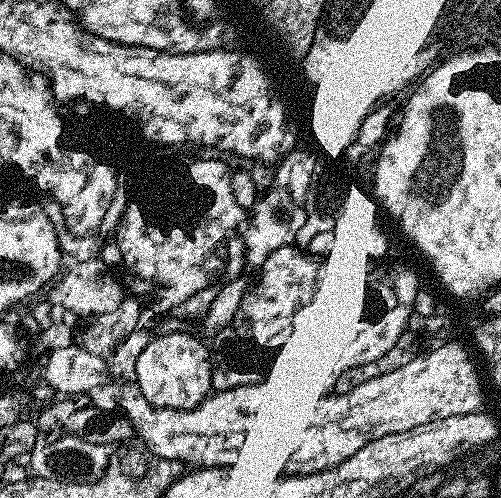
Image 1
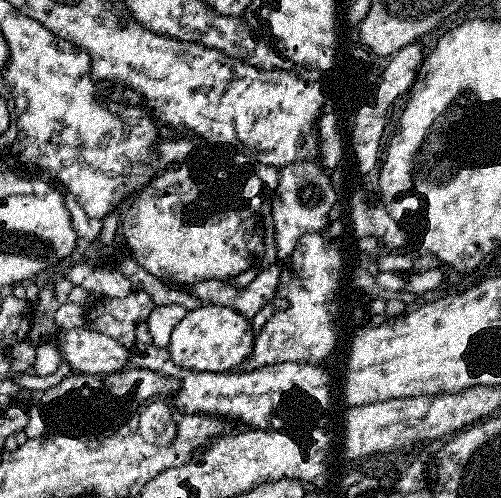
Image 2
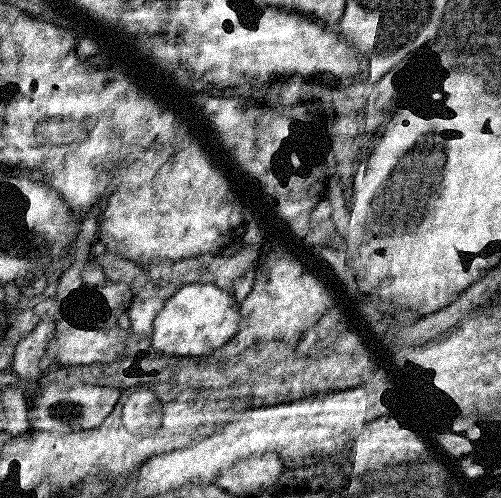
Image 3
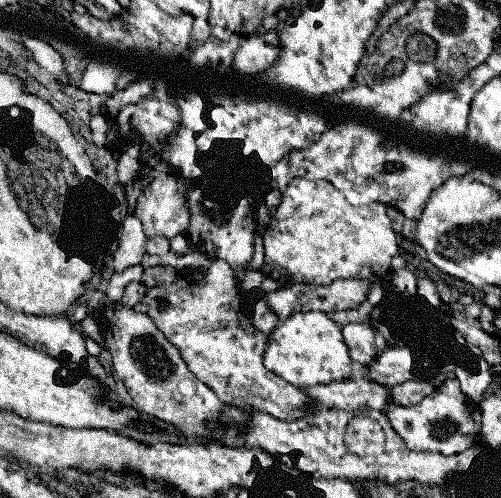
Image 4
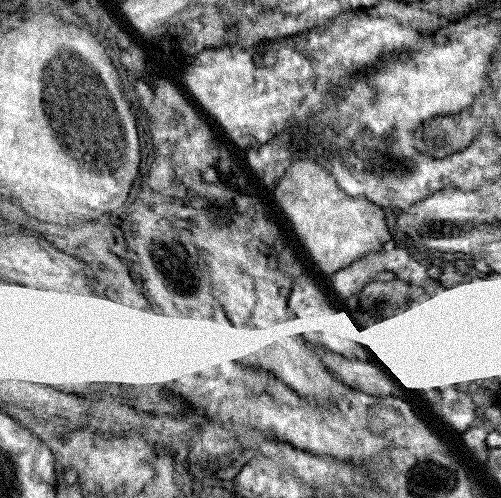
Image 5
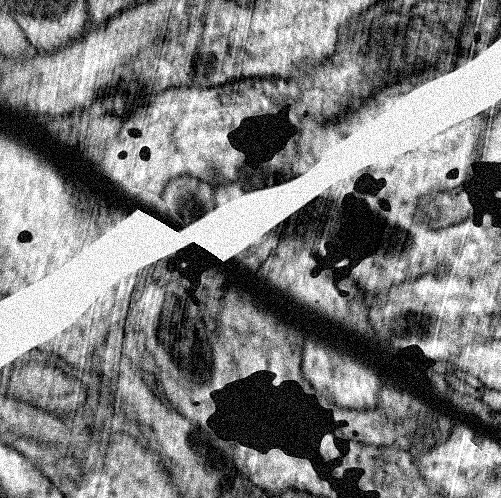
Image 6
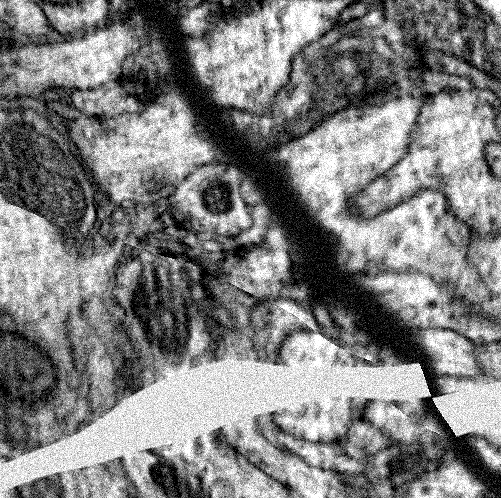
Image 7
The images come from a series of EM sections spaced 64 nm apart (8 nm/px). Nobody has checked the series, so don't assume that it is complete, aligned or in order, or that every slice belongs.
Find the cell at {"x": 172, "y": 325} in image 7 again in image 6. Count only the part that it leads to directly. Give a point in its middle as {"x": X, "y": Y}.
{"x": 196, "y": 372}

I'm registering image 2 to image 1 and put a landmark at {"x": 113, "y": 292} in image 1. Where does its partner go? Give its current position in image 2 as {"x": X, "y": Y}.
{"x": 127, "y": 278}

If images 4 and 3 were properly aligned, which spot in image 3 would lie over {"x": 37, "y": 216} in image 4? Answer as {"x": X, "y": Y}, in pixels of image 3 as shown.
{"x": 413, "y": 229}

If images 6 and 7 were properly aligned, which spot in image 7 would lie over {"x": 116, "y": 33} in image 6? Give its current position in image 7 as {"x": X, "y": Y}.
{"x": 137, "y": 25}

